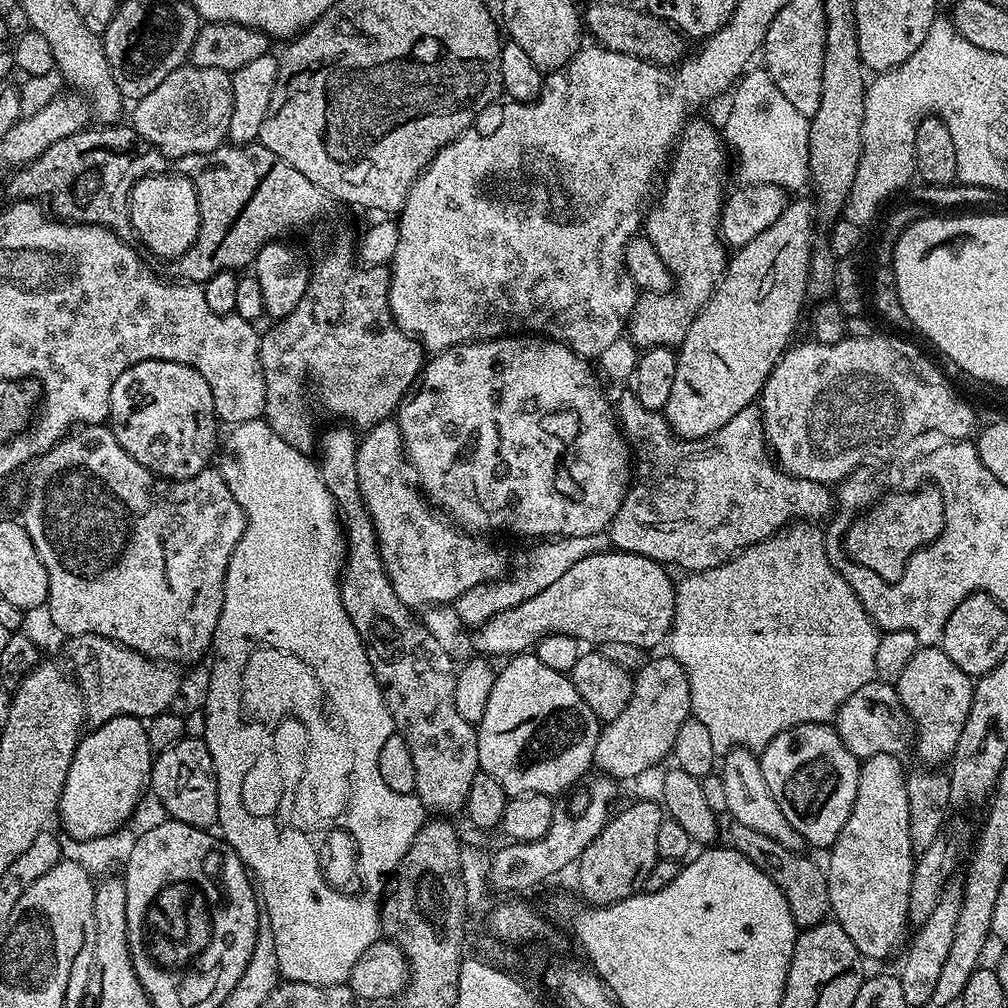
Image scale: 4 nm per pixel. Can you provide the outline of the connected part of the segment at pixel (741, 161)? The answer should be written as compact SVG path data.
M756 67L745 71L731 93L732 105L728 108L724 128L722 124L722 139L731 155L732 152L736 155L736 172L744 184L773 184L785 190L800 188L810 180L809 117L798 114L782 95L782 90L774 86L774 78L770 78L763 67Z

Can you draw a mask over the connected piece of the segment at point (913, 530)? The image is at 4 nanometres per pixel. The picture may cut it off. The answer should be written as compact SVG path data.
M911 490L904 494L883 495L865 512L865 516L854 521L848 528L842 546L856 564L866 562L872 573L888 576L888 583L894 576L900 578L913 552L932 543L934 537L934 494L919 494Z

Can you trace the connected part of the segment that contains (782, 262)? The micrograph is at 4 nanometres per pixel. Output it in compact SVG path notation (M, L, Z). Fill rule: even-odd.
M811 199L796 200L785 203L782 214L774 222L774 226L770 226L766 230L762 230L762 234L758 234L758 238L754 238L750 242L746 242L746 246L742 246L735 253L736 256L727 261L724 275L720 277L720 283L716 286L716 291L712 293L712 297L706 301L703 308L696 314L696 319L688 328L686 338L678 346L676 352L676 369L674 370L674 386L670 389L670 402L666 402L666 406L662 409L664 419L667 420L669 427L677 437L686 440L701 440L705 436L712 435L716 430L722 429L726 422L730 422L732 418L744 407L750 407L757 403L758 397L764 384L770 378L770 374L774 370L774 366L780 361L780 357L788 351L793 343L792 335L796 332L796 323L800 320L800 311L804 308L804 296L809 293L808 282L810 279L810 263L812 253L814 251L814 243L812 244L812 208L814 212L814 204Z

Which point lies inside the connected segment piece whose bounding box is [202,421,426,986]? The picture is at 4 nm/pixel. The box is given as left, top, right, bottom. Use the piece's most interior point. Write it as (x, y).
(290, 679)

